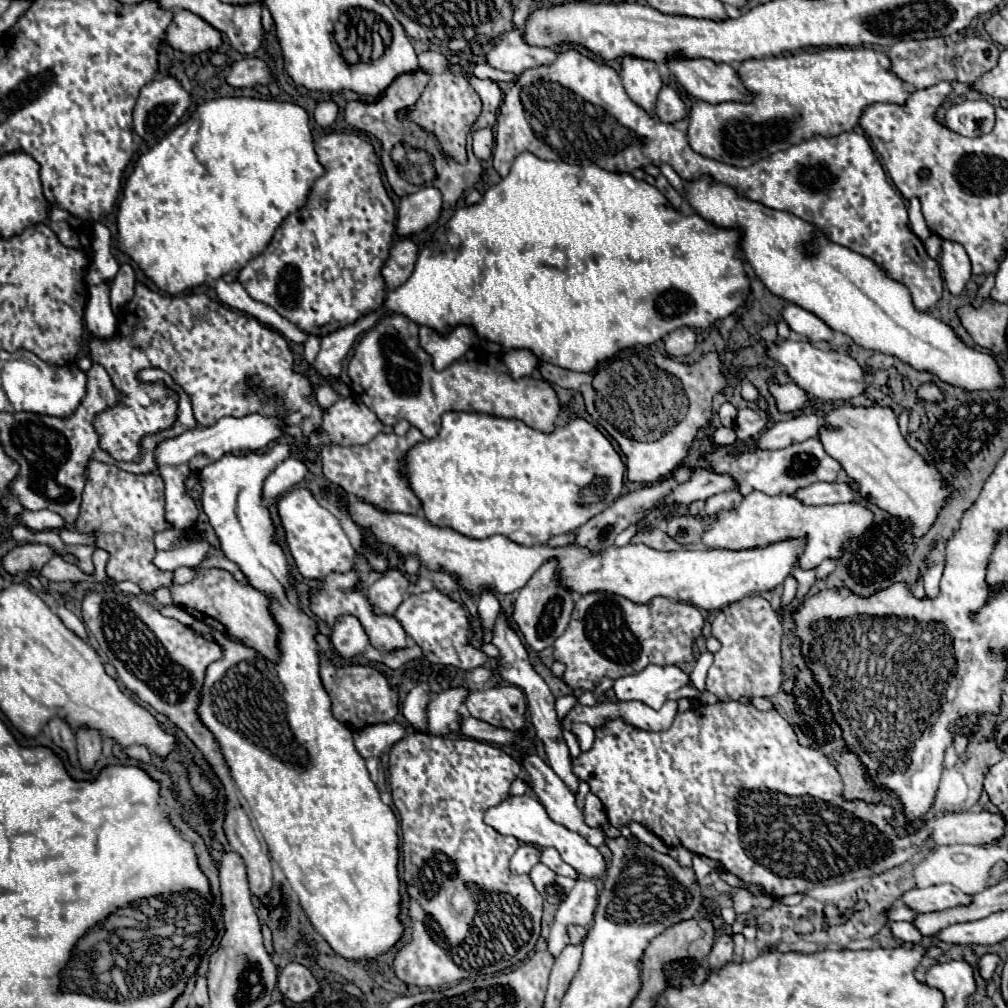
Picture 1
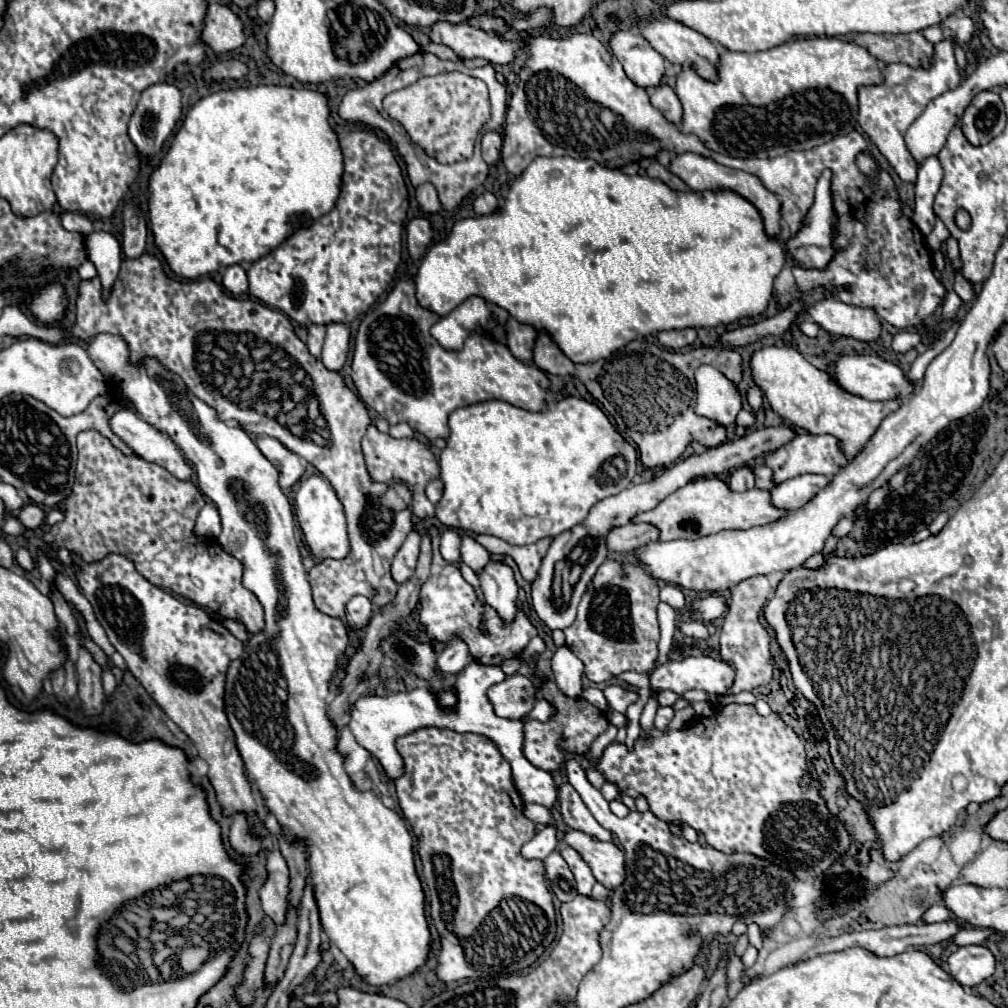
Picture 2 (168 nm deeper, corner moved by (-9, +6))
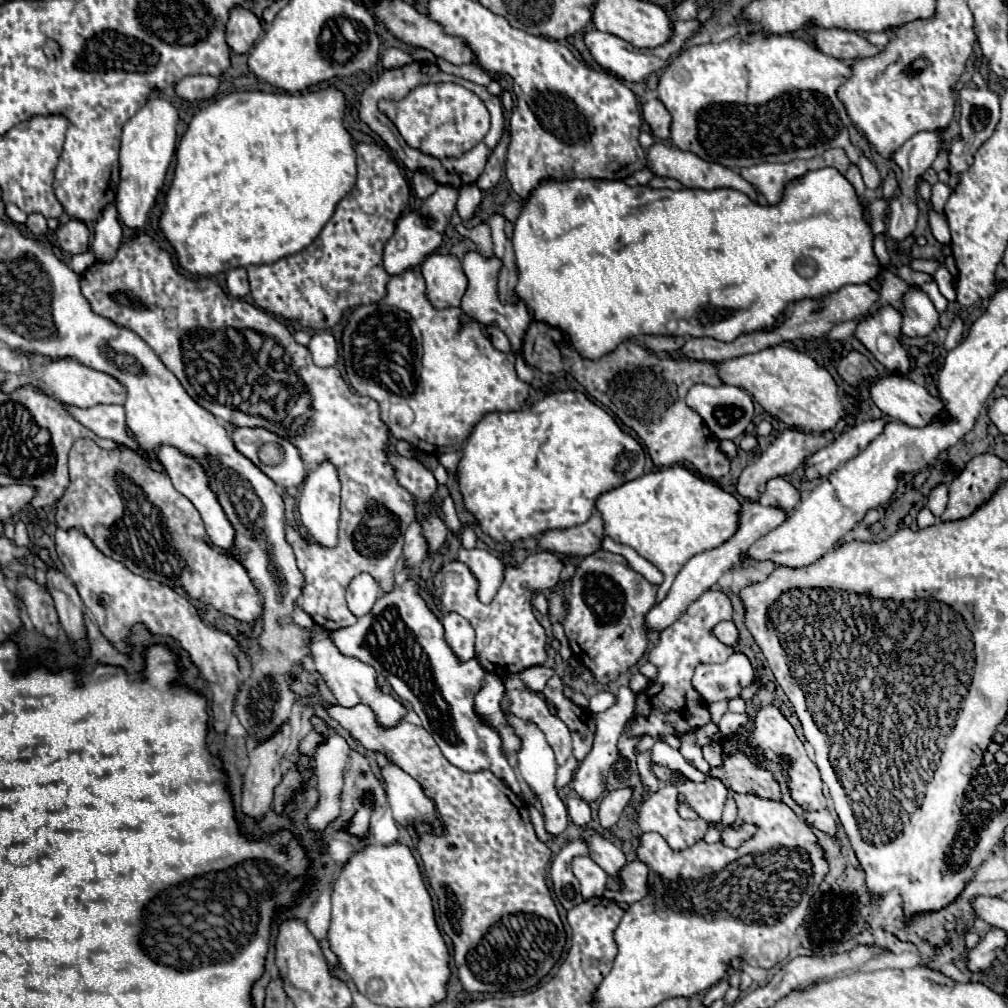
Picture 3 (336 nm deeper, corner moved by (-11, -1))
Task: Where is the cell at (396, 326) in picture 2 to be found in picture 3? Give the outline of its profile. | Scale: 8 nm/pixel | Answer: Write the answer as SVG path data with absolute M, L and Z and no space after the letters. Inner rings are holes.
M407 269L395 277L391 277L389 285L387 285L387 297L383 301L379 301L379 305L361 305L359 309L355 309L343 329L343 339L341 339L341 345L343 345L343 357L345 357L345 369L347 369L347 377L349 377L349 383L353 385L353 389L359 393L359 395L365 395L365 397L371 397L379 403L379 409L381 409L381 419L387 423L389 431L393 437L397 439L403 439L403 441L409 441L415 449L419 451L425 451L429 455L441 455L441 453L449 453L449 451L461 451L467 435L469 435L469 429L485 415L485 413L491 413L491 411L519 411L527 399L529 399L529 389L531 385L521 381L515 373L515 355L513 353L501 353L497 349L493 349L489 337L483 333L483 327L475 321L467 321L465 327L461 329L459 323L463 319L463 311L461 309L435 309L427 297L425 297L425 281L423 281L423 275L419 269ZM393 403L407 403L413 413L415 413L415 421L409 425L409 427L397 427L397 425L391 425L389 419L387 419L387 413L389 413L389 407Z

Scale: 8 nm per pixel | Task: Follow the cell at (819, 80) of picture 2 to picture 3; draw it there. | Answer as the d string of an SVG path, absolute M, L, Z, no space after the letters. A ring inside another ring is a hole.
M749 33L749 35L735 35L719 45L713 45L713 43L707 43L707 45L697 45L697 47L691 47L687 49L685 53L681 53L679 59L675 59L667 71L663 73L661 81L659 81L659 99L663 101L663 105L671 111L673 115L673 123L671 123L671 141L673 145L677 145L679 149L683 151L691 151L695 155L699 155L701 159L705 161L711 161L711 163L719 163L723 167L751 167L751 165L759 165L759 163L787 163L787 161L793 161L793 159L811 159L815 155L821 155L823 151L827 149L833 149L833 147L841 147L845 149L845 153L849 155L851 163L859 167L861 175L863 175L863 181L867 185L867 189L879 189L881 187L881 177L879 177L879 171L877 167L871 163L869 157L865 157L865 153L855 147L849 139L849 127L851 127L851 119L847 115L847 107L843 105L843 101L837 97L837 89L851 77L851 65L833 57L833 55L827 55L823 51L819 51L815 45L811 45L809 41L801 39L801 37L793 37L793 35L771 35L771 37L763 37L761 33Z

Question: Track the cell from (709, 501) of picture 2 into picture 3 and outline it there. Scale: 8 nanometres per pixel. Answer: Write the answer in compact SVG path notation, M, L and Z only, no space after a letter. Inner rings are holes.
M669 467L641 475L639 479L605 493L597 501L597 511L603 515L605 533L613 541L633 547L643 559L663 571L665 581L659 585L657 593L657 603L661 603L671 589L675 575L693 555L715 549L737 533L741 501L697 473L683 467Z

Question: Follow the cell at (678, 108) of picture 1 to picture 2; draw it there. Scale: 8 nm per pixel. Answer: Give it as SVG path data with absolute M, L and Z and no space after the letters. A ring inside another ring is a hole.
M661 84L661 86L653 88L653 90L649 90L649 96L651 96L651 104L657 110L661 110L665 120L669 120L673 124L681 122L683 108L681 108L681 102L679 102L679 98L677 98L673 88L669 88L667 84Z

